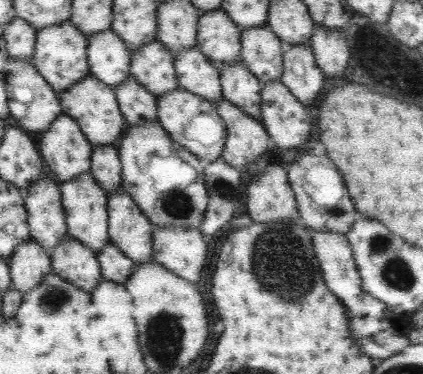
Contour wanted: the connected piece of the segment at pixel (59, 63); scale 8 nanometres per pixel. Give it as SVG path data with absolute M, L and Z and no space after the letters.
M69 19L63 20L54 26L45 26L40 30L36 30L36 32L34 50L30 60L31 65L55 94L59 94L61 90L66 90L89 74L85 57L87 37L75 26L72 26Z

